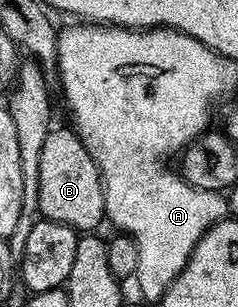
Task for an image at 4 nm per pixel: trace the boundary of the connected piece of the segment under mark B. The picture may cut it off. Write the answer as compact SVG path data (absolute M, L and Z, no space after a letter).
M51 129L48 140L44 140L44 149L40 152L38 212L42 218L79 232L97 231L97 226L106 218L106 190L98 165L73 129Z

